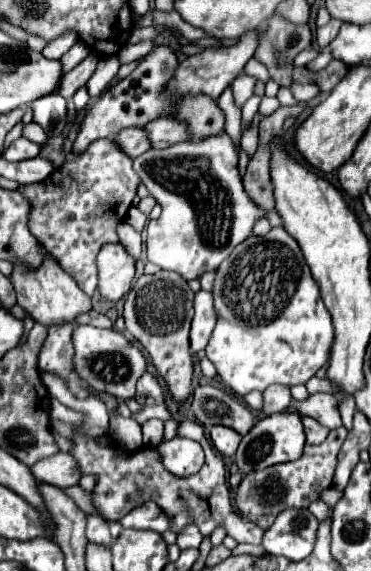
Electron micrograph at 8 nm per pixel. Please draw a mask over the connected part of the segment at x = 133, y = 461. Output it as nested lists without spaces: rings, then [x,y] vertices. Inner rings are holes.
[[[50,398],[50,418],[74,426],[74,434],[70,438],[72,440],[70,454],[78,462],[82,476],[86,476],[86,474],[96,476],[96,486],[92,490],[92,502],[104,520],[120,520],[130,510],[134,510],[140,504],[146,504],[146,500],[152,498],[164,510],[164,514],[168,518],[172,518],[170,530],[176,534],[180,534],[190,524],[196,524],[200,528],[202,536],[210,536],[218,526],[224,526],[226,534],[232,536],[236,542],[250,542],[250,544],[262,542],[264,530],[234,512],[234,508],[230,504],[230,492],[226,486],[226,468],[224,468],[222,456],[212,452],[214,448],[206,440],[204,428],[198,422],[182,420],[176,436],[196,440],[205,452],[206,462],[196,476],[178,480],[174,474],[166,472],[166,468],[162,466],[162,460],[158,458],[158,450],[154,450],[154,448],[140,448],[132,454],[122,456],[114,442],[100,444],[100,440],[96,436],[84,434],[80,428],[86,422],[86,414],[64,406],[56,398]]]

